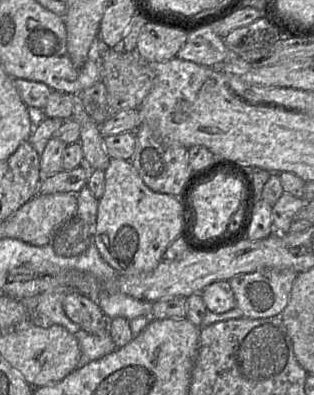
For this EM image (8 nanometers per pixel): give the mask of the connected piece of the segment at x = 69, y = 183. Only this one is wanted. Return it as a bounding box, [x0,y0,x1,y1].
[39,163,95,194]

